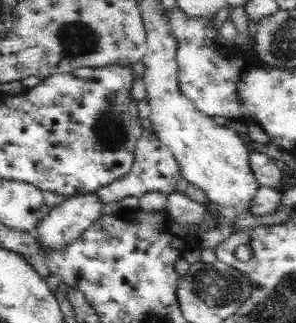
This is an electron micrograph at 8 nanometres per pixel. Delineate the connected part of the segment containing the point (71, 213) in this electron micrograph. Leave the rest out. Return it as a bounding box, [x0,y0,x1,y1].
[35,191,105,247]

